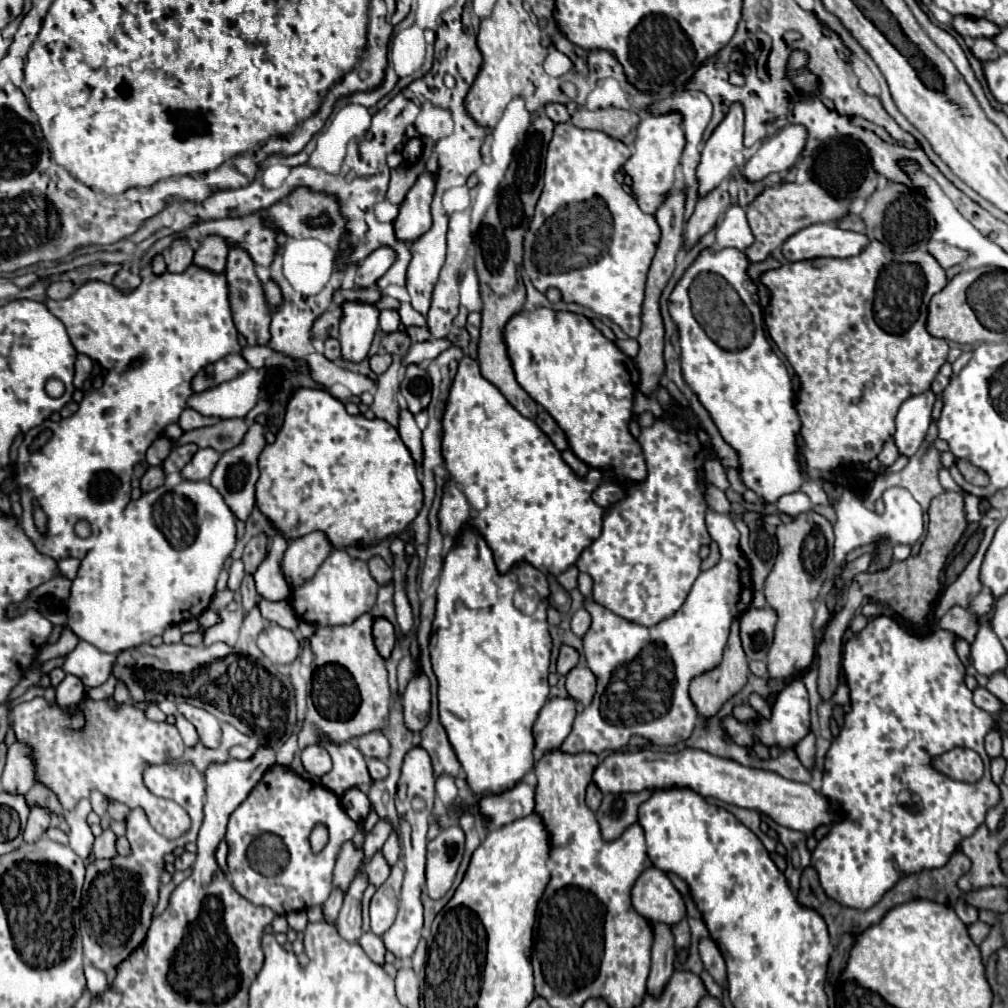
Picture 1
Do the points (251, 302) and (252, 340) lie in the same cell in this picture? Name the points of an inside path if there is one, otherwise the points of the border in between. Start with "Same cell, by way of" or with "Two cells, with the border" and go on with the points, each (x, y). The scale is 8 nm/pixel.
Same cell, by way of (244, 325)

